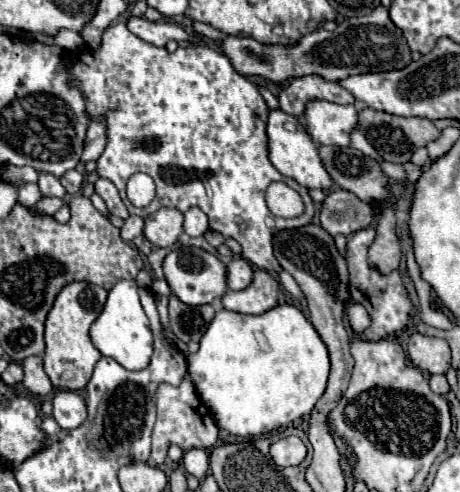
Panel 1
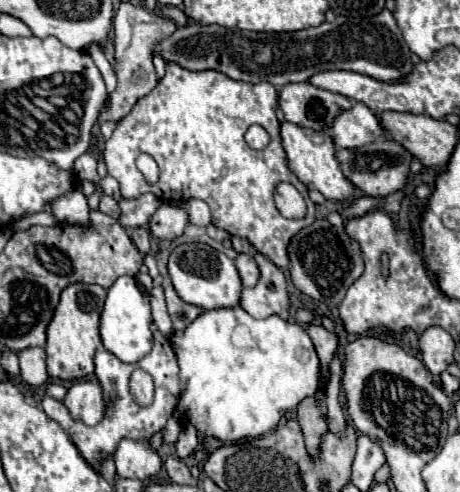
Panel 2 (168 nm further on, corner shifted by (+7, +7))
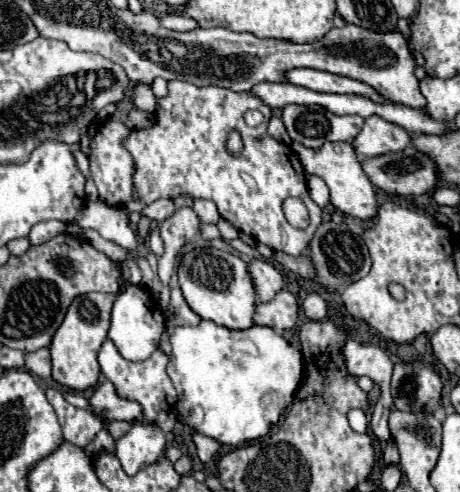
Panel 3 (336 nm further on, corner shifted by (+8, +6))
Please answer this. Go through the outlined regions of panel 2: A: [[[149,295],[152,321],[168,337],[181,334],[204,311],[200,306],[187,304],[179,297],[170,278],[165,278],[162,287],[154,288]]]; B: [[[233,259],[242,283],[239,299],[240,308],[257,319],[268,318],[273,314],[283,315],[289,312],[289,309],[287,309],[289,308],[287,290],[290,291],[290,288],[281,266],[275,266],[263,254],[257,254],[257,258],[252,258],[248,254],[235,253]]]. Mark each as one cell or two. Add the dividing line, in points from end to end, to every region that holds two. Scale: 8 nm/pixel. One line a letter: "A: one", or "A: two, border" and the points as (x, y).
A: two, border (162, 288), (165, 307), (173, 333)
B: two, border (257, 258), (259, 278), (252, 286), (242, 287)

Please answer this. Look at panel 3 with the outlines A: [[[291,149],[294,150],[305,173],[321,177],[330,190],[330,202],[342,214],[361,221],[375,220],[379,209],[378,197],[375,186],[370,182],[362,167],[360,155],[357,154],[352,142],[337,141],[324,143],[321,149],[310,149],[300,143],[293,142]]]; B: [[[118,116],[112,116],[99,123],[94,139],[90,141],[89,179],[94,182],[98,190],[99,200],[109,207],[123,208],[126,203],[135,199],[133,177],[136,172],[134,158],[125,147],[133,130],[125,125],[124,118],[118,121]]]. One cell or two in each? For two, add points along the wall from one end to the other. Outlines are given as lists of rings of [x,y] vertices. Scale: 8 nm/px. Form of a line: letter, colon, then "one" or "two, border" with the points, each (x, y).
A: one
B: one

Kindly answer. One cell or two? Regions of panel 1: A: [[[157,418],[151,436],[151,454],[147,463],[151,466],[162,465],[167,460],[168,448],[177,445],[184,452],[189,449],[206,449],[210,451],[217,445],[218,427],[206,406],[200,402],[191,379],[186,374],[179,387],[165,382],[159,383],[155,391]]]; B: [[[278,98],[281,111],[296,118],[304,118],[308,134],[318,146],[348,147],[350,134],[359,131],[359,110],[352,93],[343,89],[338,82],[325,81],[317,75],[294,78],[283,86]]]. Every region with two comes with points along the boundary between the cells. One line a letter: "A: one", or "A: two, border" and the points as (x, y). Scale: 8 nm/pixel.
A: one
B: two, border (355, 104), (342, 104), (317, 99), (310, 101), (306, 105), (303, 117)

